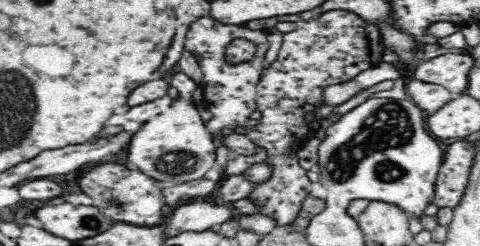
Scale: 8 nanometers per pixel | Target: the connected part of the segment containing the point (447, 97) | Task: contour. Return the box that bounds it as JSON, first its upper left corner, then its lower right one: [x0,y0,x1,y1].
[405,80,458,112]

